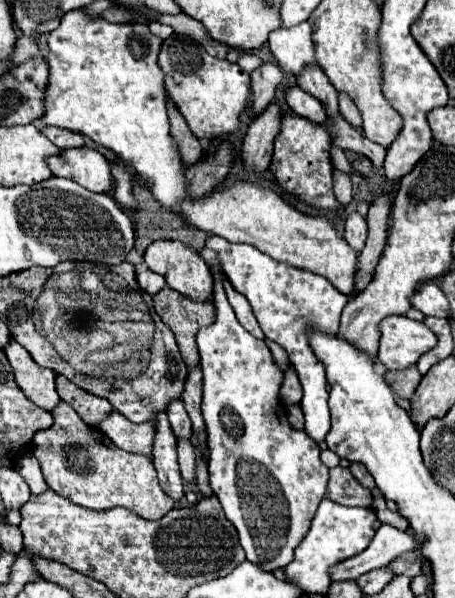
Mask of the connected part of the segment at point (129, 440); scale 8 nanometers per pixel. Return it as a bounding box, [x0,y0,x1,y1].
[100,412,154,458]

